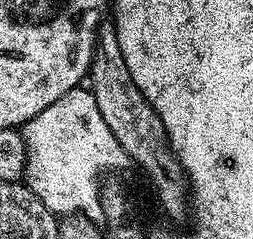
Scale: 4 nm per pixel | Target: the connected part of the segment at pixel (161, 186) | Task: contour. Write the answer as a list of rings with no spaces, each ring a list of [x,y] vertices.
[[[104,23],[99,26],[99,38],[95,40],[95,54],[93,55],[93,59],[91,60],[89,88],[91,94],[93,95],[93,99],[97,99],[97,108],[101,110],[101,115],[105,119],[105,123],[109,127],[109,131],[113,131],[113,135],[115,136],[115,138],[117,138],[117,143],[121,143],[121,147],[125,151],[128,162],[134,163],[134,161],[136,161],[136,163],[139,164],[145,172],[147,172],[147,177],[149,180],[151,180],[152,187],[155,188],[157,192],[159,192],[159,205],[164,209],[165,212],[167,212],[168,219],[171,221],[183,221],[187,217],[188,220],[189,205],[187,209],[187,200],[189,200],[191,195],[193,195],[193,189],[187,180],[187,172],[183,170],[183,164],[180,163],[179,157],[175,153],[175,148],[171,146],[171,134],[169,132],[168,122],[160,119],[158,111],[156,111],[153,106],[148,103],[148,101],[145,99],[145,95],[137,87],[137,83],[133,83],[133,75],[129,75],[129,66],[125,63],[125,55],[121,55],[121,43],[117,43],[117,31],[115,30],[114,24]]]

